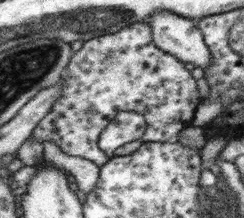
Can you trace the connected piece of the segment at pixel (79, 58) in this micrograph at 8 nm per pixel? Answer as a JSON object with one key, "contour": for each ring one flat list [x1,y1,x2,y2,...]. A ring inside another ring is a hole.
{"contour":[[144,22,131,24,117,33,85,41,83,47,72,55,63,76,62,93,55,100,51,111,35,126,32,138,41,143,52,141,67,155,88,159,100,168,107,164,111,157,98,146,98,139,105,126,118,112,140,113,145,118,148,127,148,131,145,131,143,137,116,149,115,155,125,156,133,153,145,142,169,142,169,137,177,135,179,131,167,131,167,129,187,127,187,123,194,119,199,101,203,101,203,99,199,99,197,81,191,77,191,71,185,67,183,61,175,58,168,51,161,51,160,47,145,45]]}

